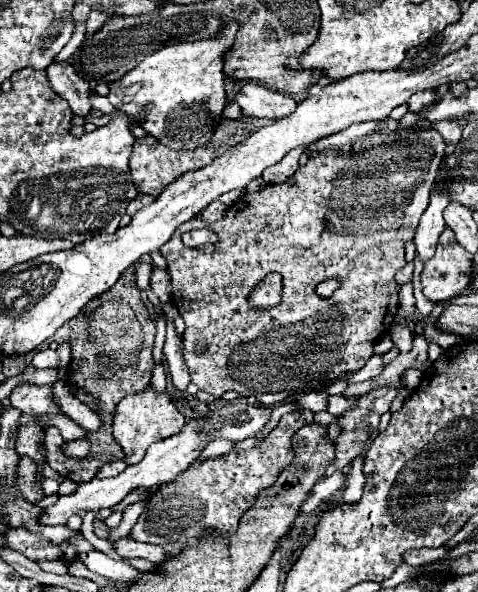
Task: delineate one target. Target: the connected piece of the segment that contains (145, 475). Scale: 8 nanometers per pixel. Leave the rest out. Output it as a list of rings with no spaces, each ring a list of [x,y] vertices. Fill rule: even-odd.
[[[194,420],[190,424],[186,424],[182,428],[182,432],[178,432],[176,436],[164,438],[156,444],[152,444],[146,452],[146,456],[142,458],[142,462],[128,466],[124,472],[120,472],[114,478],[92,478],[90,482],[84,482],[78,486],[78,490],[70,496],[60,496],[60,500],[46,508],[46,514],[42,516],[42,524],[64,524],[70,516],[78,514],[80,510],[100,510],[100,508],[112,508],[118,502],[124,500],[126,494],[130,494],[136,488],[158,488],[162,484],[172,482],[182,470],[186,470],[200,454],[200,450],[208,444],[208,436],[200,434],[204,430],[204,420]]]

